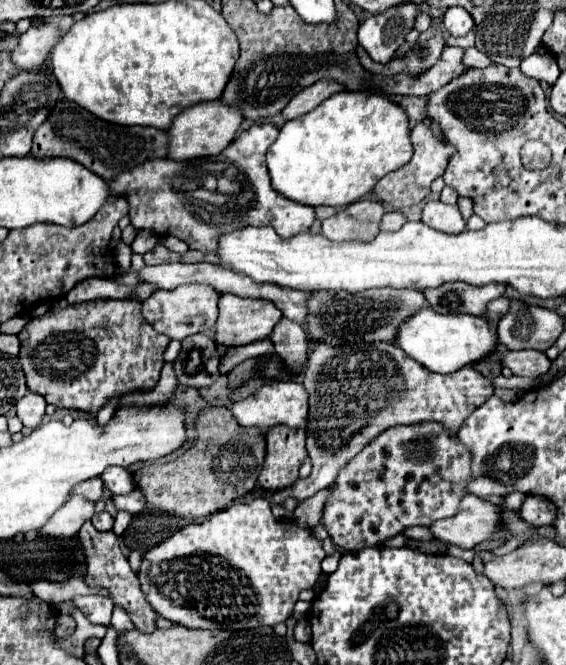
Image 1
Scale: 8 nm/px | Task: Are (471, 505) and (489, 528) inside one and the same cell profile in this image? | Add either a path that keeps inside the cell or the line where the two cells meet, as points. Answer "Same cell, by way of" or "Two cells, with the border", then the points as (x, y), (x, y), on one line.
Same cell, by way of (485, 515)

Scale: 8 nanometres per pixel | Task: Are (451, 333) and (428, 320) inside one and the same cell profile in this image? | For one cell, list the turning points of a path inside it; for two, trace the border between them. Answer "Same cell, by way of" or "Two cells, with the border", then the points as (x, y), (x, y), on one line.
Same cell, by way of (440, 330)

